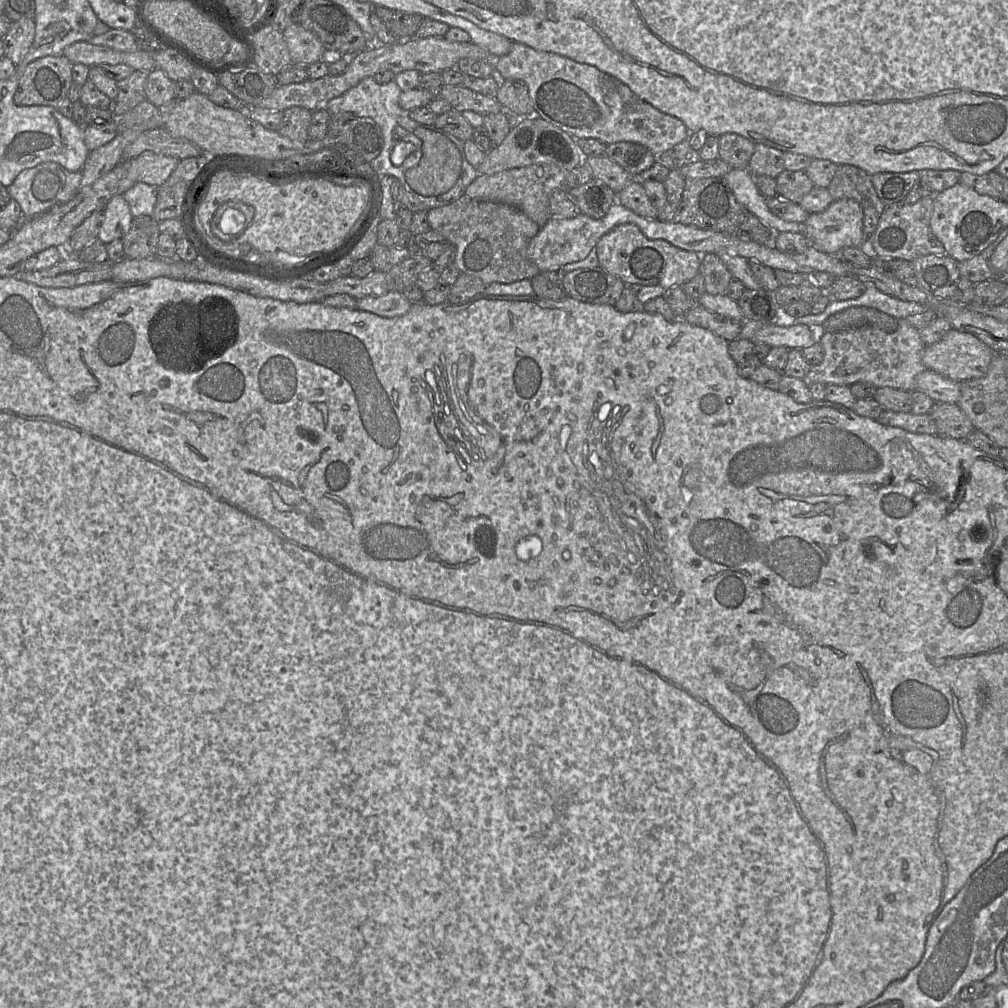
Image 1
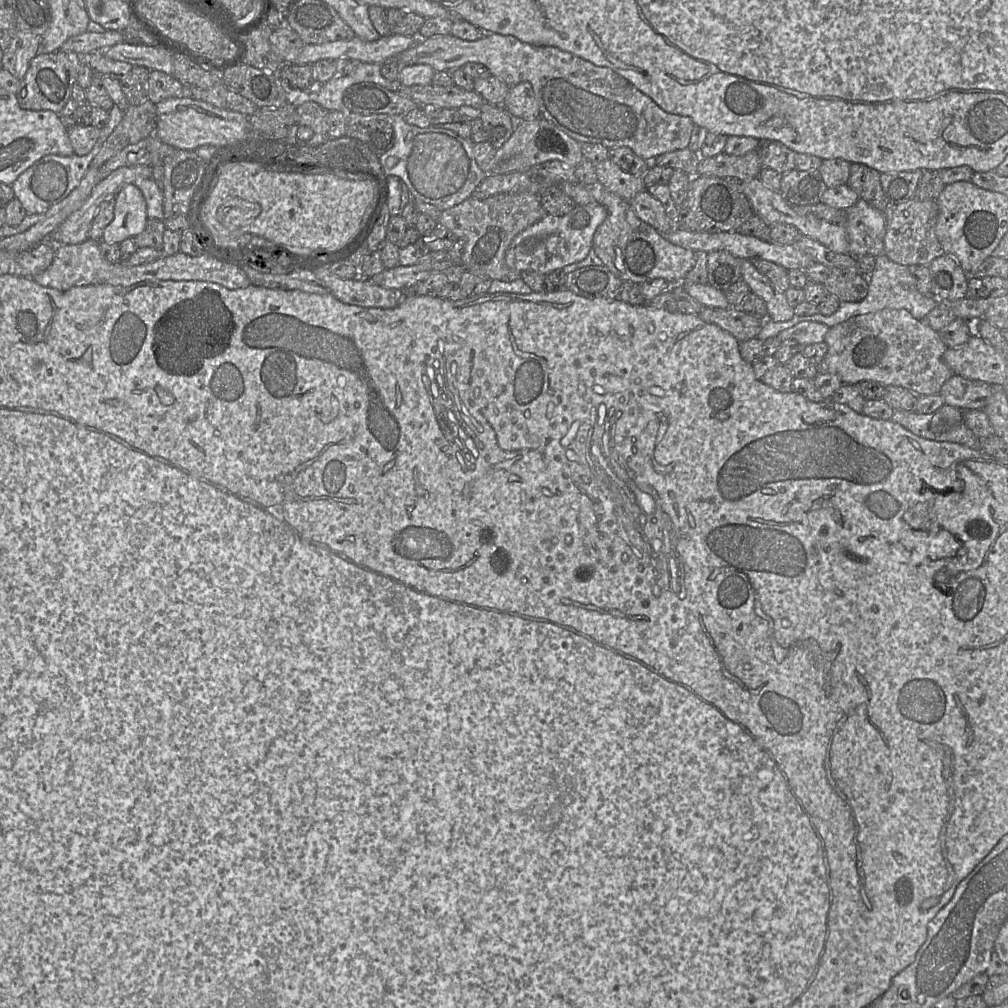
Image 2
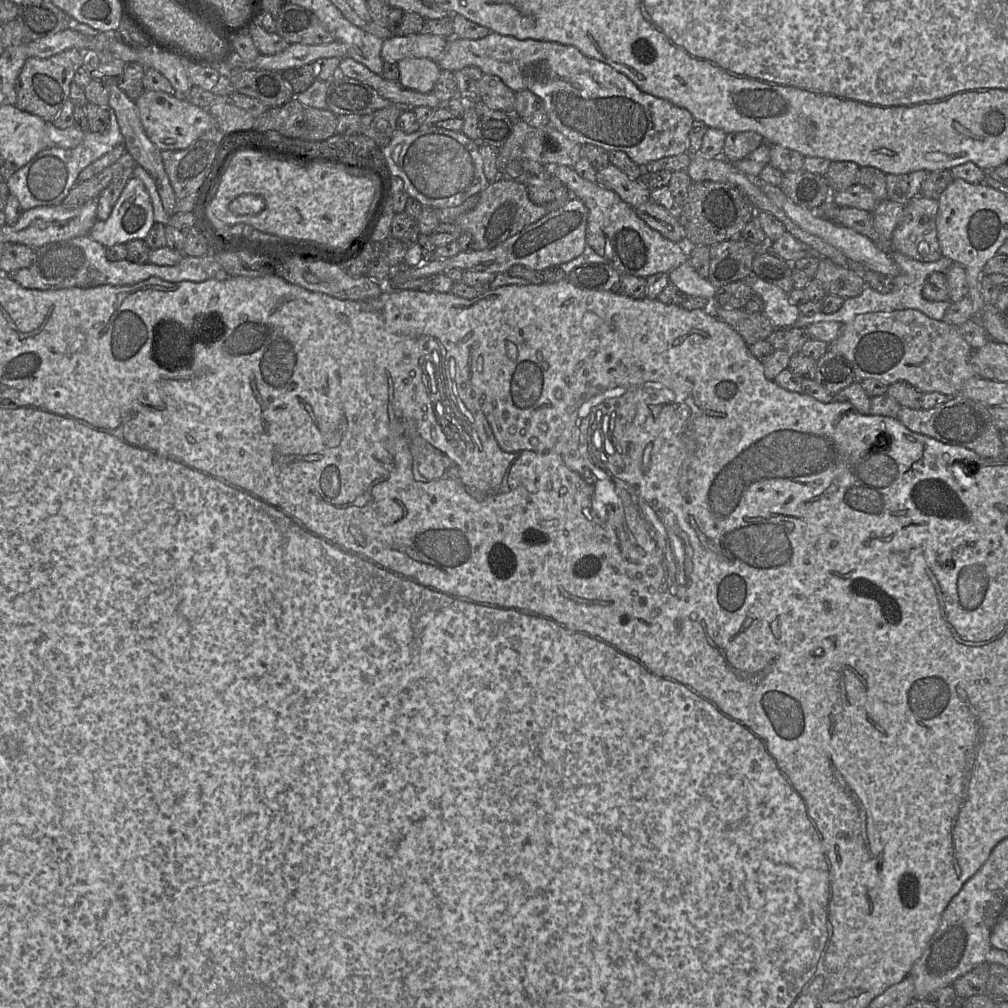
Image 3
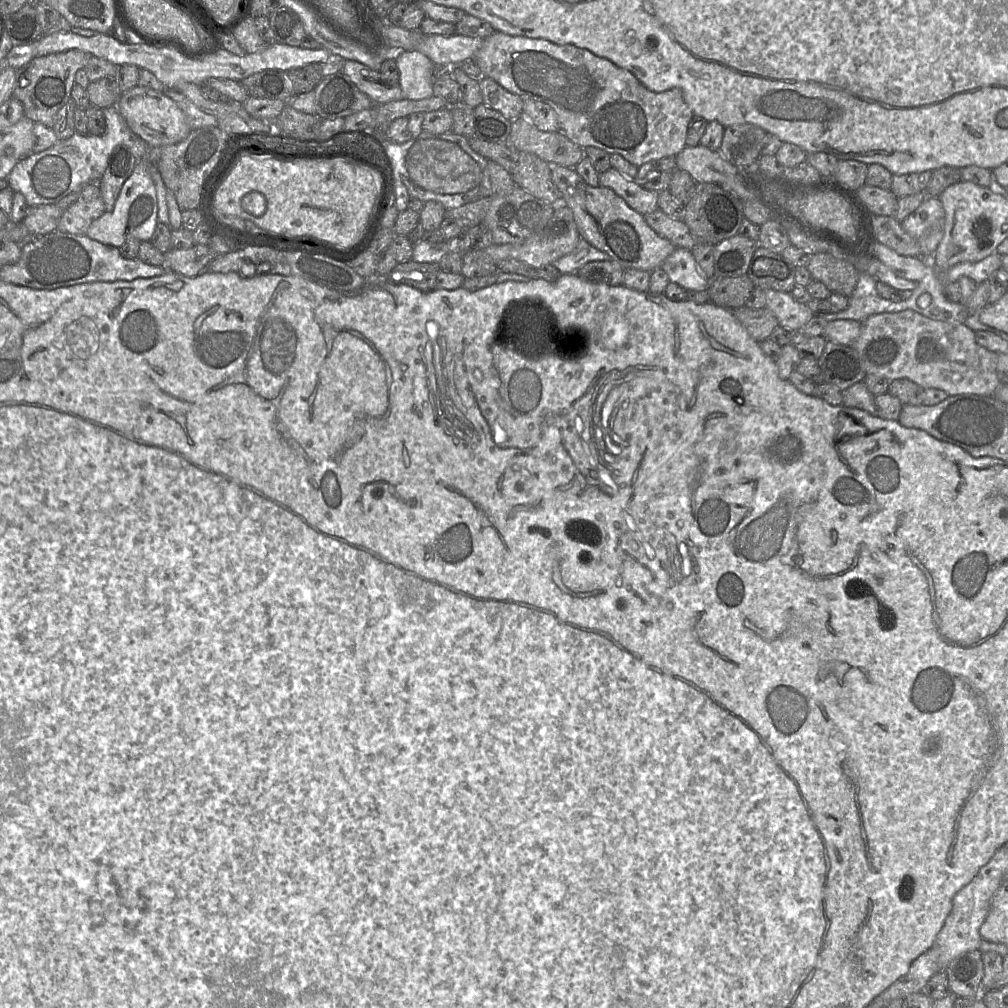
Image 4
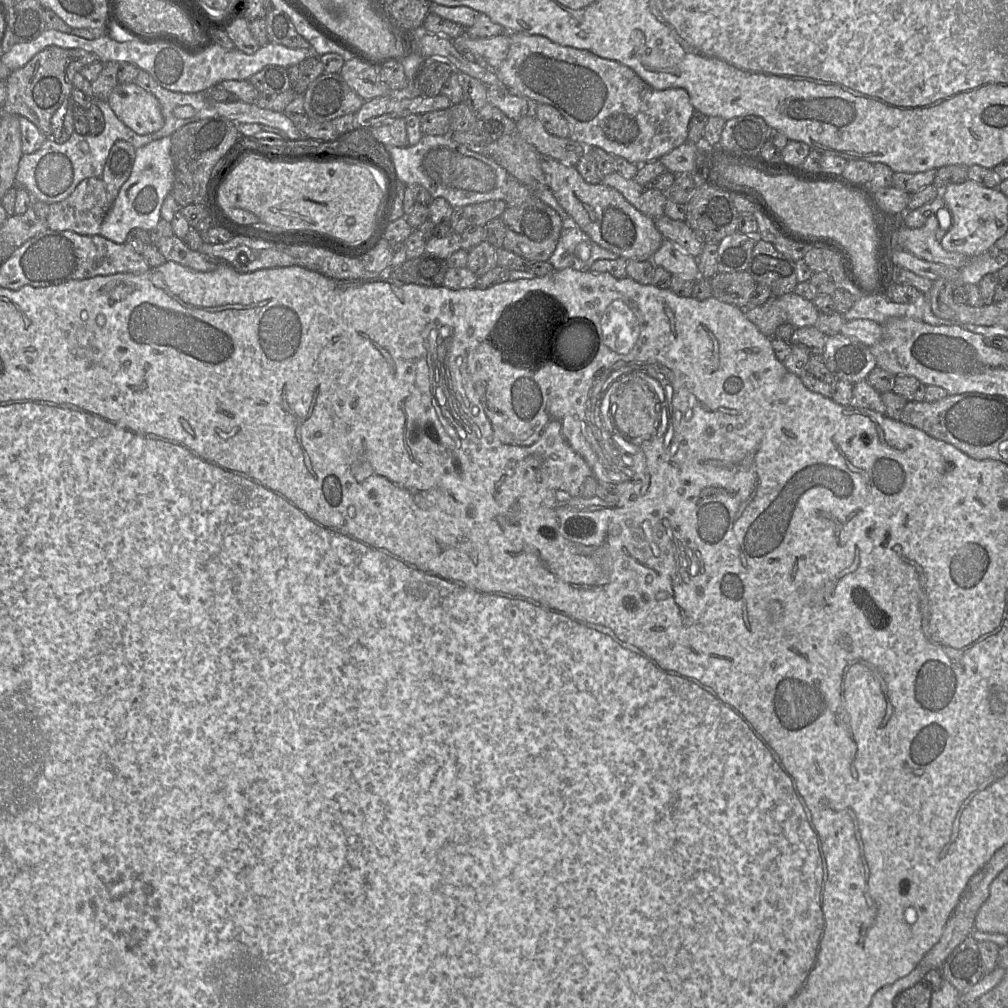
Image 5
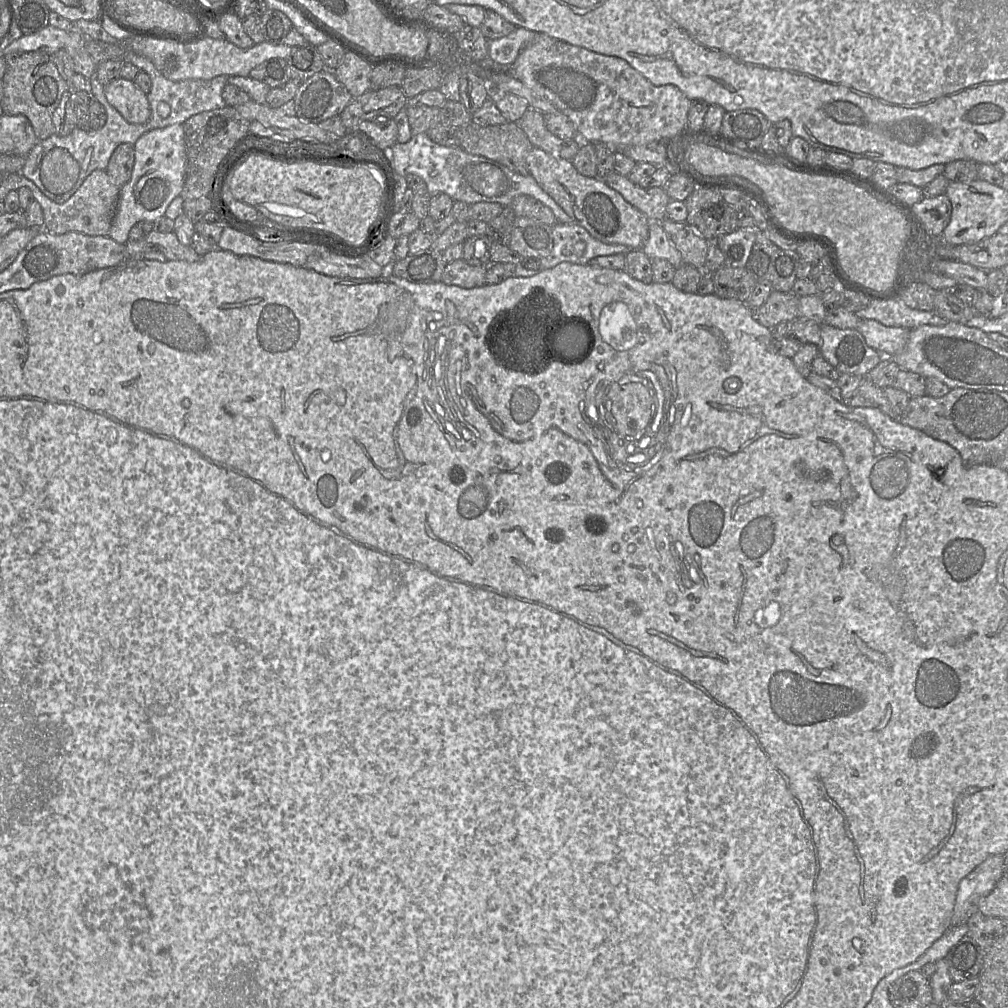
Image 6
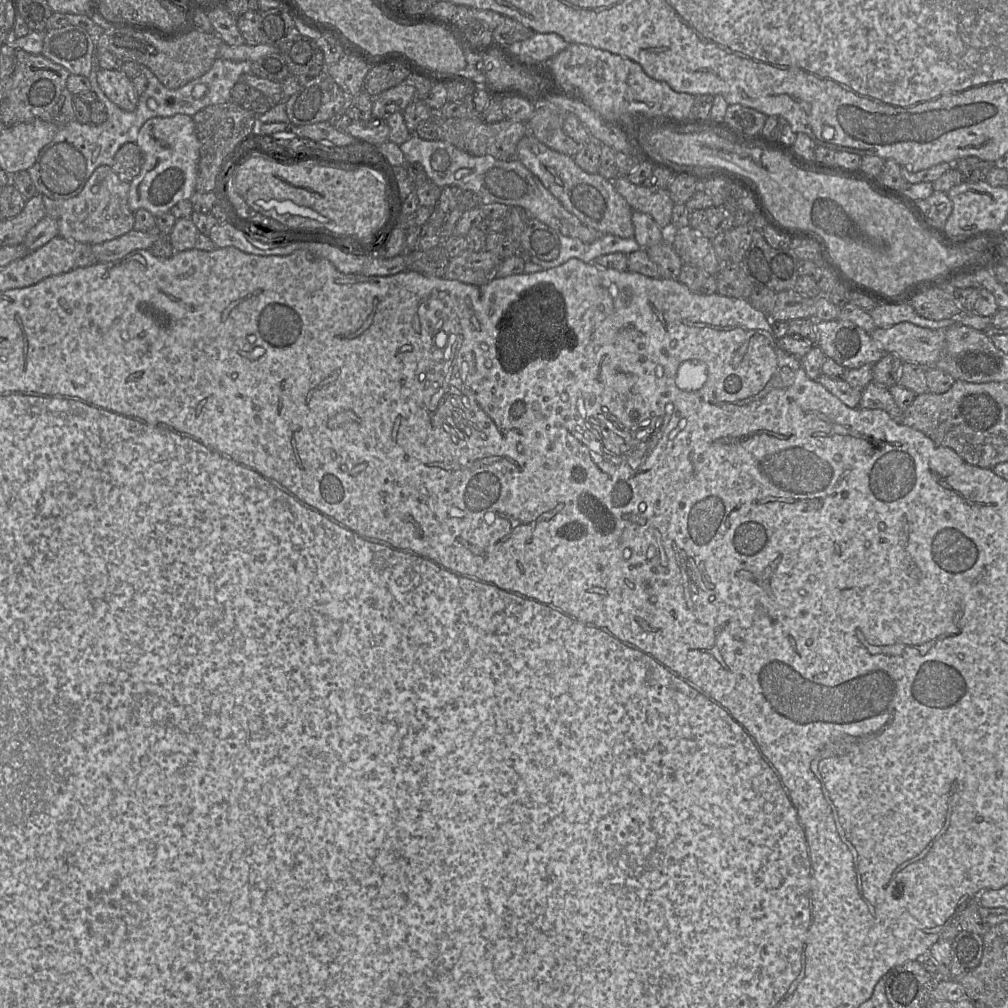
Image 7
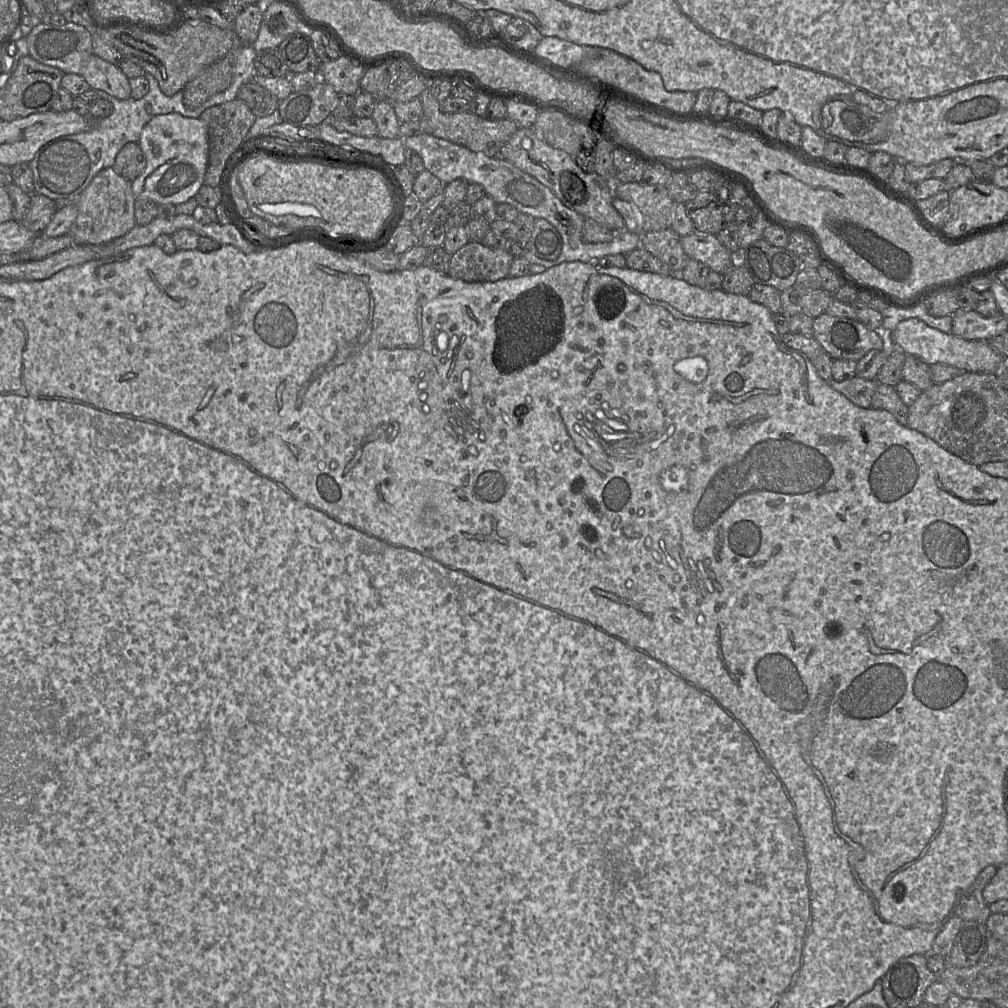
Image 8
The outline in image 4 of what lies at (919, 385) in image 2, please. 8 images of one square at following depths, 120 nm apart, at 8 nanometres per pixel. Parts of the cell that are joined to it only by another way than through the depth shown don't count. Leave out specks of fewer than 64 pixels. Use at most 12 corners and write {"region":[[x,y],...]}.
{"region":[[869,316],[866,374],[992,396],[998,353],[963,323]]}

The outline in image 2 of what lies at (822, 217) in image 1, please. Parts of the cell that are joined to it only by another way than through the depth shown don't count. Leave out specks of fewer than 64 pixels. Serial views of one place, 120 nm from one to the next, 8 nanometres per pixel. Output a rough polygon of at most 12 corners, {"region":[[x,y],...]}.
{"region":[[859,198],[845,213],[849,254],[881,255],[888,212]]}

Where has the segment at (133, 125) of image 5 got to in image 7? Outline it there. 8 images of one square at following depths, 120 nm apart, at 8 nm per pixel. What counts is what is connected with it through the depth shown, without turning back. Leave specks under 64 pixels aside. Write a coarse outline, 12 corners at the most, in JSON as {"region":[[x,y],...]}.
{"region":[[99,69],[97,82],[121,109],[138,104],[132,79],[120,70]]}

